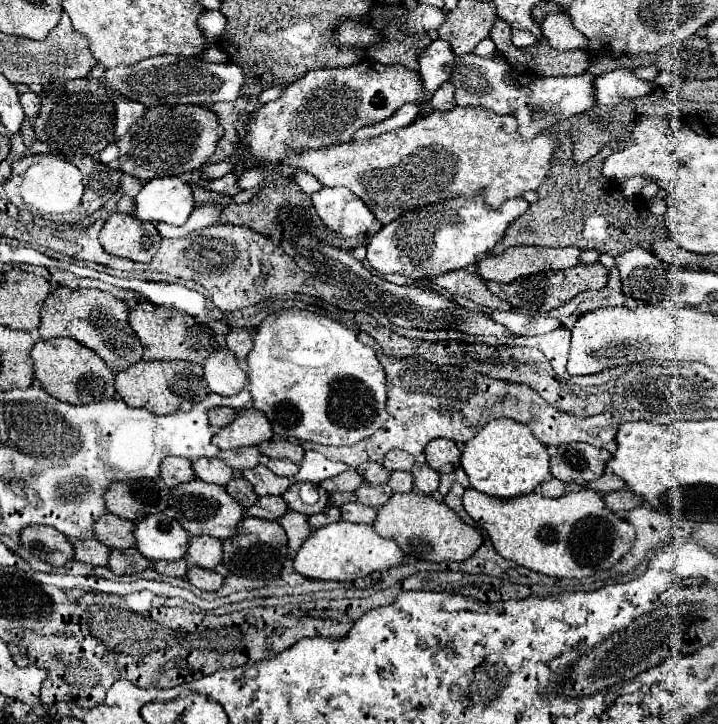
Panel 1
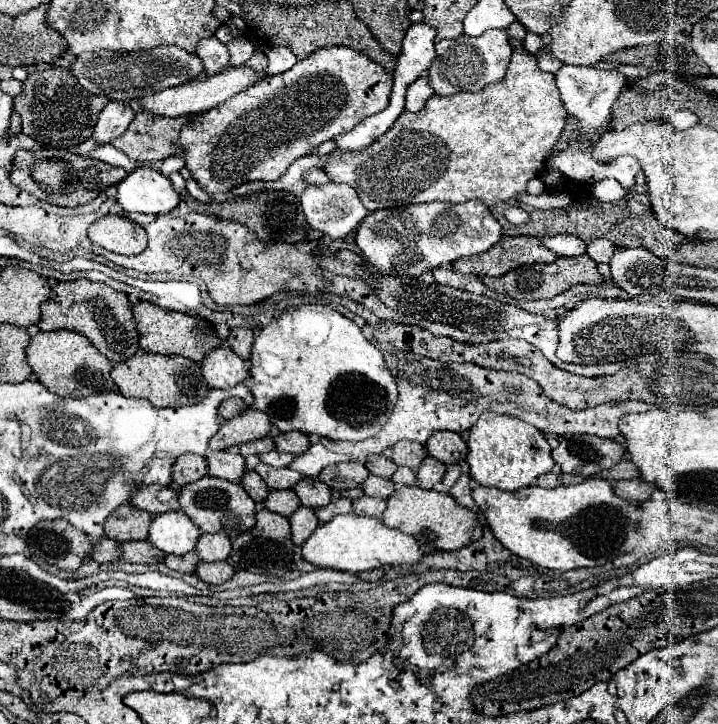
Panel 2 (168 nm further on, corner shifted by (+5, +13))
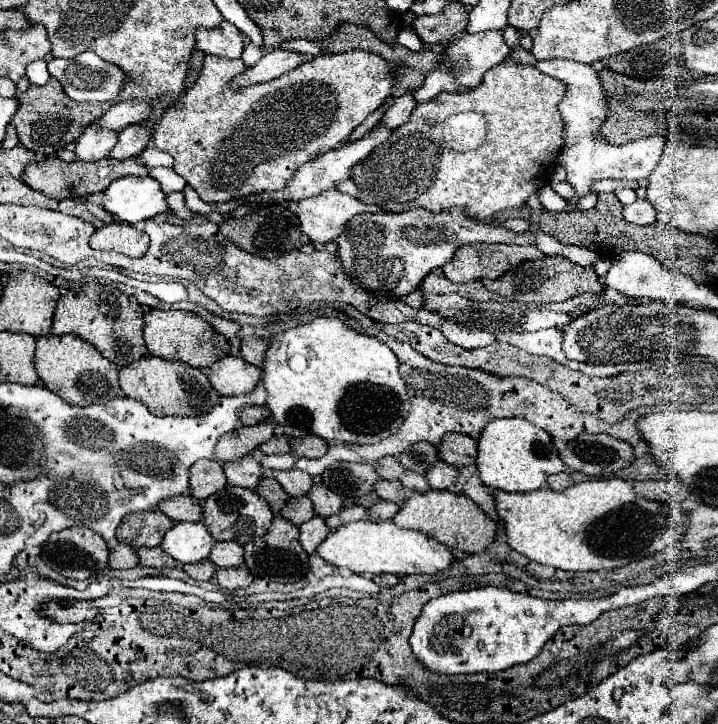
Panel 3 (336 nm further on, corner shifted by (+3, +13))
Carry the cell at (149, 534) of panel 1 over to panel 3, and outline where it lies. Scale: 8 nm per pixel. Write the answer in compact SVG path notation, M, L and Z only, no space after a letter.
M178 522L166 534L162 550L182 564L196 564L210 556L216 540L202 522Z

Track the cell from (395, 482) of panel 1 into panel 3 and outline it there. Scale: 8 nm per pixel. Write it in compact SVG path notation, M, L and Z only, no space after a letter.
M406 472L404 478L400 478L400 482L412 490L412 492L428 492L430 490L430 484L426 480L426 476L418 474L418 472Z

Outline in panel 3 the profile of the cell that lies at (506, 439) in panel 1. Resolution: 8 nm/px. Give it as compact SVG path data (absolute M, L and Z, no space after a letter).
M504 418L488 422L478 440L476 464L480 470L480 480L486 486L504 492L540 490L546 486L546 478L550 474L560 474L566 470L550 434L522 418Z

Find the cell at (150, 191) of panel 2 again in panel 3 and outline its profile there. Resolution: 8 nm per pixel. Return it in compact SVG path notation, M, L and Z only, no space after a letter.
M126 176L114 180L104 190L102 208L110 212L118 222L126 224L148 220L168 210L160 184L150 176Z

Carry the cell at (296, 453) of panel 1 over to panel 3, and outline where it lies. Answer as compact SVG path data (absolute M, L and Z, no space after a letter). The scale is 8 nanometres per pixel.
M304 436L304 438L292 438L292 452L300 458L320 458L328 450L328 442L320 436Z

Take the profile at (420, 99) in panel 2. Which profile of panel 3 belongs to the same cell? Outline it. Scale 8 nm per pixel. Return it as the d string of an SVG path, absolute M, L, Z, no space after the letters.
M404 94L404 96L396 98L394 104L390 106L390 110L382 116L380 126L388 128L388 130L394 130L394 128L402 126L410 118L414 108L416 108L416 102L412 102L412 94Z

